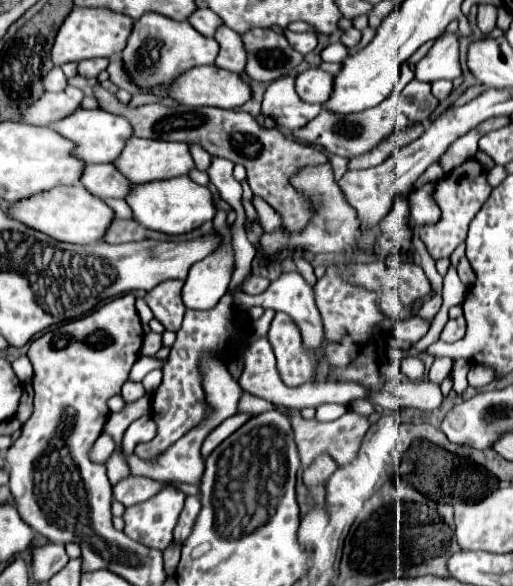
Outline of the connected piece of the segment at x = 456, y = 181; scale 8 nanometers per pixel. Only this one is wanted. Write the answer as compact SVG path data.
M475 159L465 161L463 165L459 165L457 169L453 169L445 179L441 179L437 183L435 199L437 199L439 207L441 207L441 221L437 225L433 225L433 227L437 227L437 229L443 231L443 235L441 235L441 239L443 239L441 257L449 257L453 253L453 249L461 241L465 241L467 227L469 227L471 219L477 215L477 211L481 209L481 205L487 201L489 193L491 193L491 187L489 187L489 183L485 179L485 173L481 171L479 161L475 161Z

